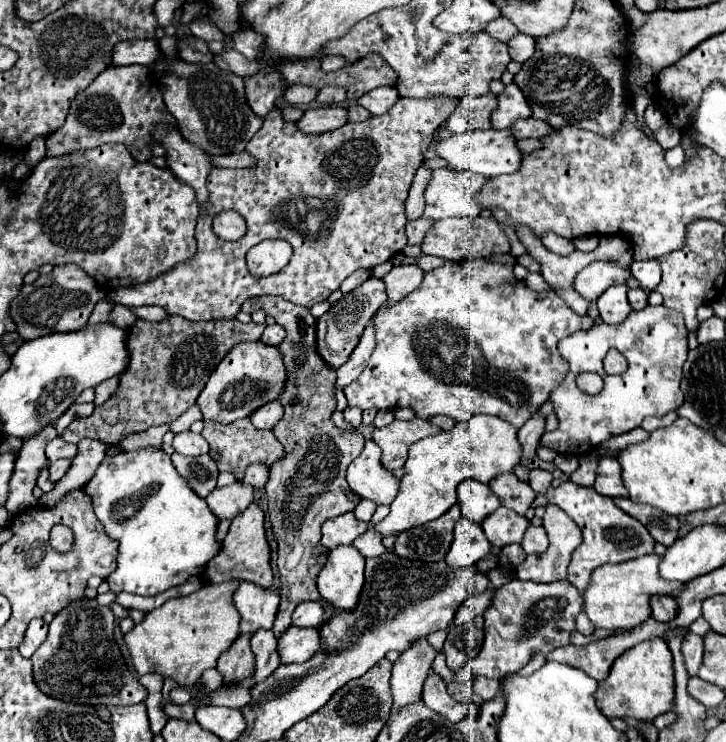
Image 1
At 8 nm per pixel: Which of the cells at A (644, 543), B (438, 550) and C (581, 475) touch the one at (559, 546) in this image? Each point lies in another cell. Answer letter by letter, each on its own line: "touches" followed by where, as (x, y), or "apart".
A: touches (577, 526)
B: apart
C: apart

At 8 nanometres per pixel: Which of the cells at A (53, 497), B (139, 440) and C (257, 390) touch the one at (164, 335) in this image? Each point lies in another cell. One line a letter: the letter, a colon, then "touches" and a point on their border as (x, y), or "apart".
A: touches (94, 438)
B: touches (141, 430)
C: touches (220, 362)

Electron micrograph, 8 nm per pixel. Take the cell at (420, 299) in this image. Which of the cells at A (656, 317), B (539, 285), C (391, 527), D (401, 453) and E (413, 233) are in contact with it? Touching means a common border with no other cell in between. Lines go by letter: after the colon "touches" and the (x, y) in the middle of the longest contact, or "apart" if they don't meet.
A: touches (564, 358)
B: touches (534, 290)
C: touches (490, 415)
D: touches (421, 417)
E: apart

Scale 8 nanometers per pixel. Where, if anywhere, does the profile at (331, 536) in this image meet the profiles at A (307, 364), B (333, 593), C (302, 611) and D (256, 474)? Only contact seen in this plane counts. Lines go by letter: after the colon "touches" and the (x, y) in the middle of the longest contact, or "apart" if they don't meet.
A: touches (323, 522)
B: touches (339, 545)
C: apart
D: apart

